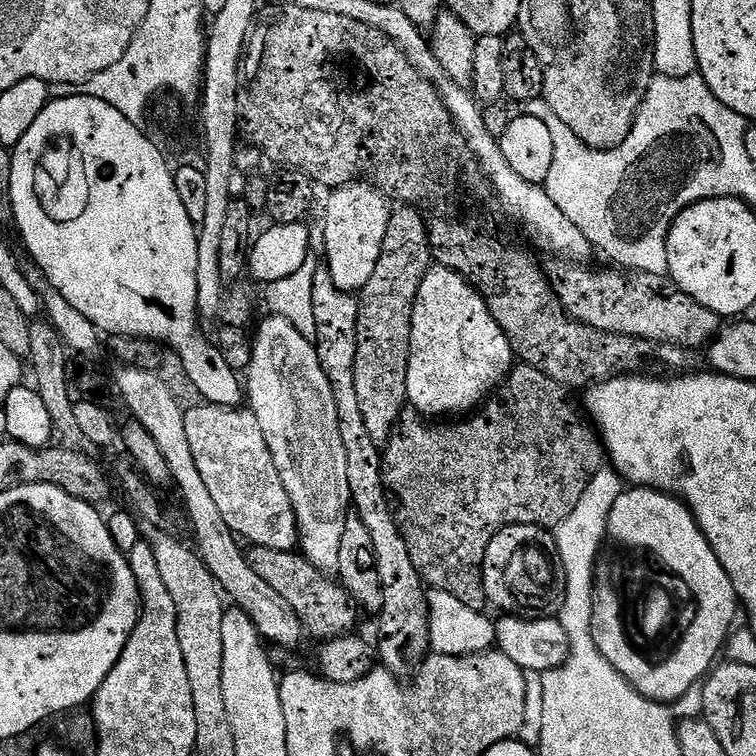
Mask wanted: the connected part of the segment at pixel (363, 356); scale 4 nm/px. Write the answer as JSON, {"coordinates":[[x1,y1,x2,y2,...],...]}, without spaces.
{"coordinates":[[400,206,400,208,391,213,388,217,388,229,386,230,386,238,382,242,382,254,378,258,378,266,374,266,374,274,370,277,370,282,366,282,366,286,360,289,358,299,360,309,358,310,358,338,356,339,356,357,354,358,354,391,358,393,358,407,362,410,362,418,366,422,366,431,370,434,370,438,378,446,387,444,389,437,392,436,392,430,400,421,400,415,406,410,408,404,408,391,406,390,406,374,408,373,408,359,410,358,410,334,412,333,412,311,414,310,414,302,418,294,418,286,422,286,422,278,428,273,429,268,433,267,434,261,432,251,430,250,430,242,428,241,428,224,418,213,415,207]]}

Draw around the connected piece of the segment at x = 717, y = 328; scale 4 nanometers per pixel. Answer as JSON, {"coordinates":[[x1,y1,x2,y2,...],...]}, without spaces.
{"coordinates":[[564,266,561,268,564,269,561,270,560,277,558,277,557,280,554,280,554,291,556,297,559,298,560,305,562,305,564,311,567,312,568,315,578,324,585,324,594,330,602,330,603,332,609,332,610,334,633,336,634,338,646,338,647,340,658,342,659,344,673,344,679,348,686,348,689,350,703,349,705,346,711,344,721,331,722,317,718,315,717,312,706,310,706,306,702,306,702,302,694,302,694,298,690,298,690,294,686,294,677,286,677,284,673,284,667,275,659,276,658,274,646,274,645,272,634,272,631,270,625,272,620,270,612,270,616,272,591,272,591,267,588,266]]}

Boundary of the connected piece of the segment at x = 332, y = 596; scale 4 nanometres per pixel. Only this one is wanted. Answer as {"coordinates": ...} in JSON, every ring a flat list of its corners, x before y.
{"coordinates":[[253,547,251,551,247,553,247,557,254,574,264,579,266,586,274,586,274,590,278,590,278,594,286,598,309,637,317,636,318,641,325,642,355,629,352,627,356,624,358,608,343,583,337,582,331,575,319,572,299,551,283,552,258,547]]}

